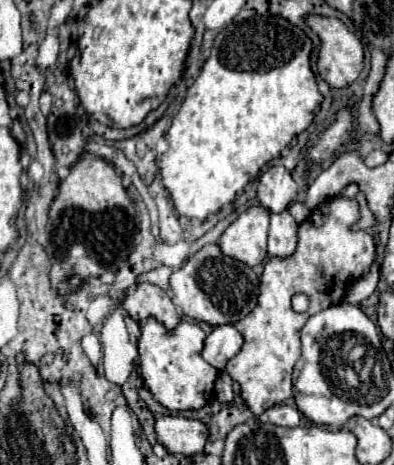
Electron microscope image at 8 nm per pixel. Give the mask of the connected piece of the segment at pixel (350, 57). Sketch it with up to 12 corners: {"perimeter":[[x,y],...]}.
{"perimeter":[[307,17],[321,37],[321,79],[349,87],[363,71],[361,39],[339,19]]}

